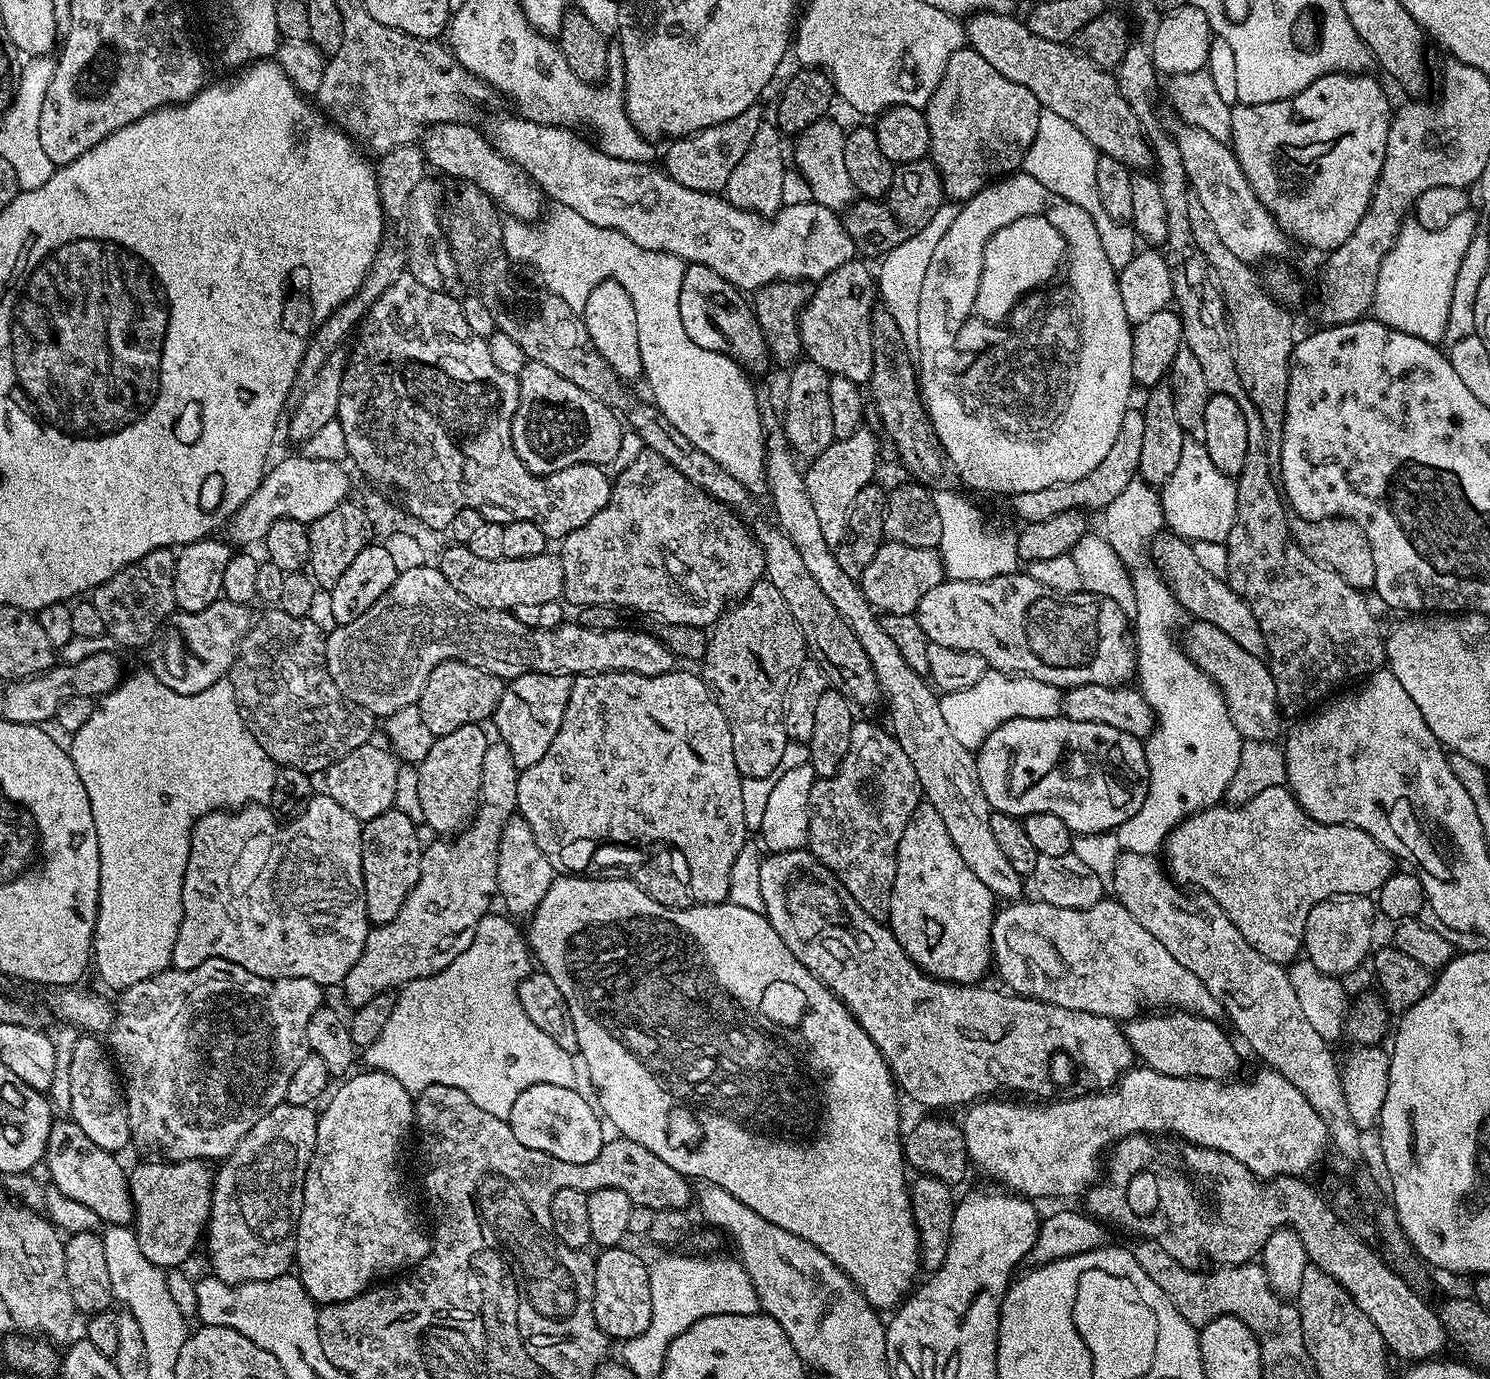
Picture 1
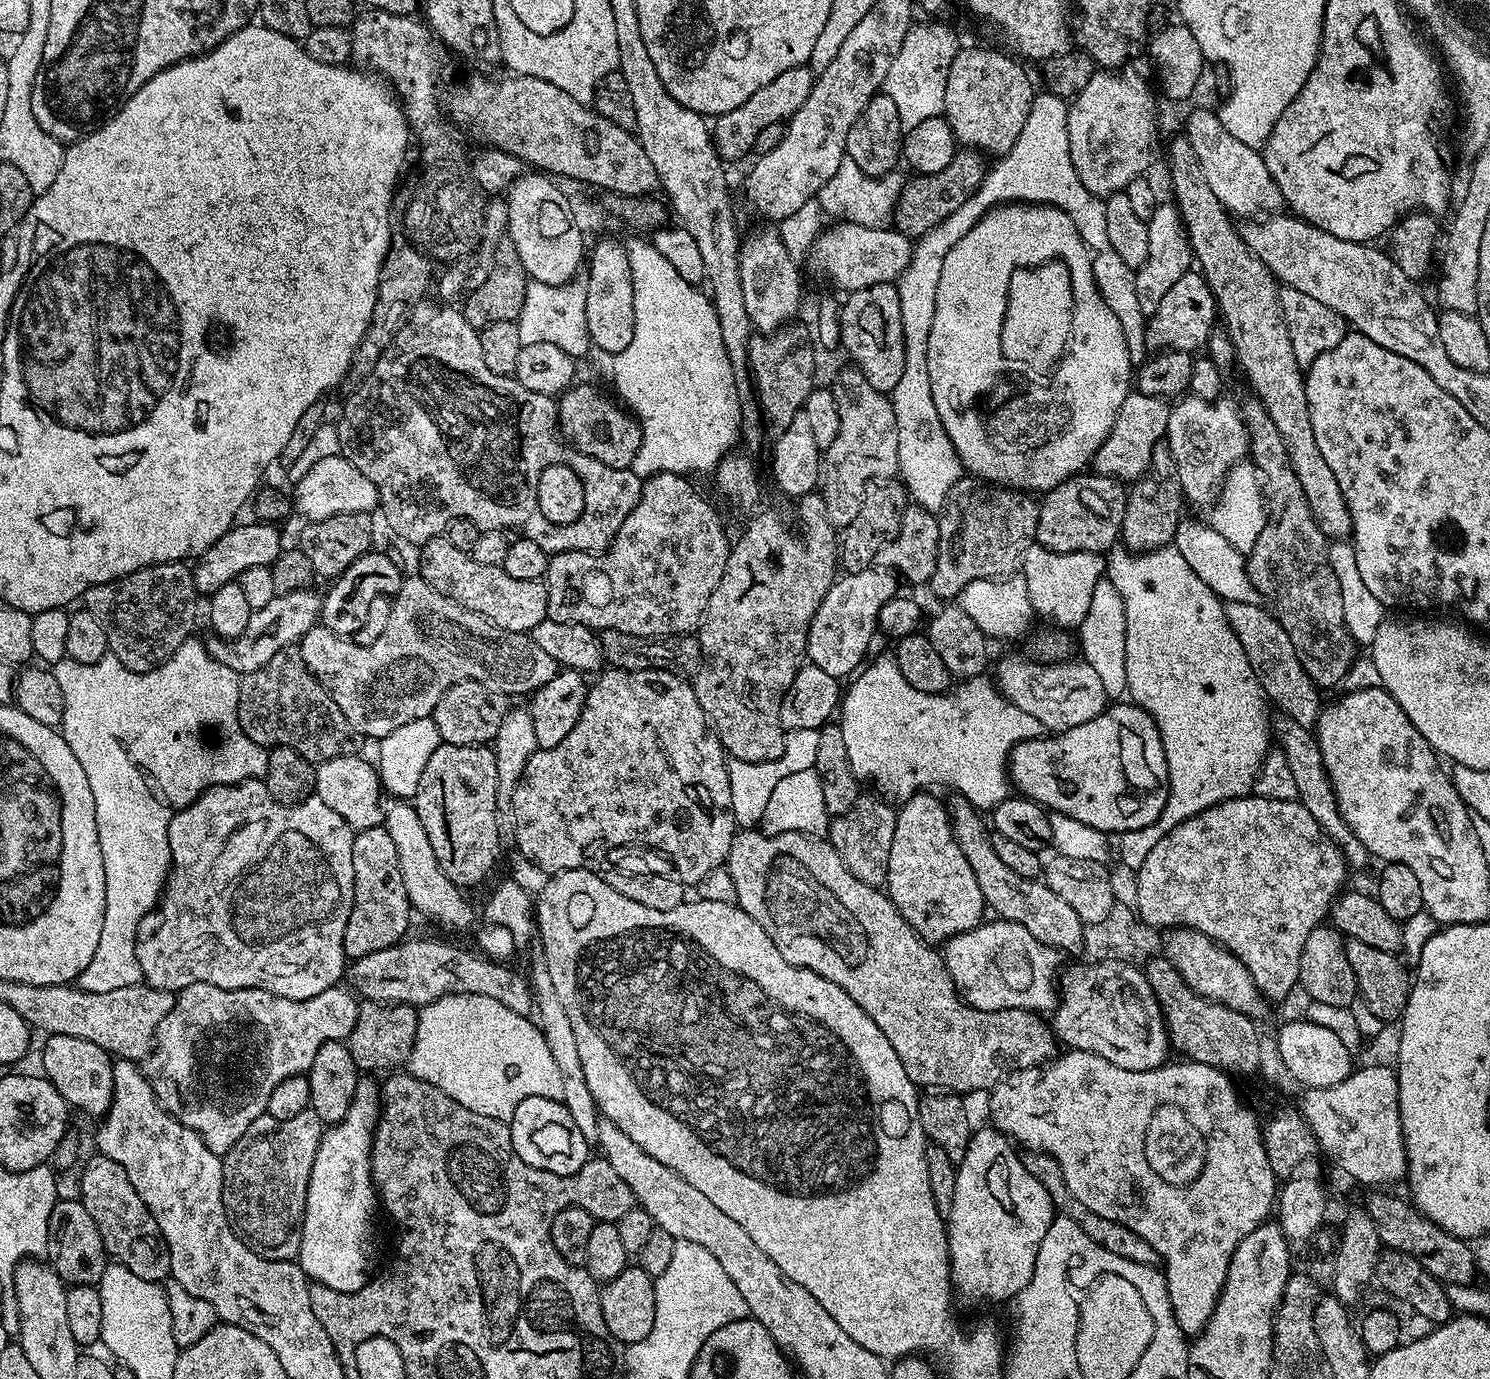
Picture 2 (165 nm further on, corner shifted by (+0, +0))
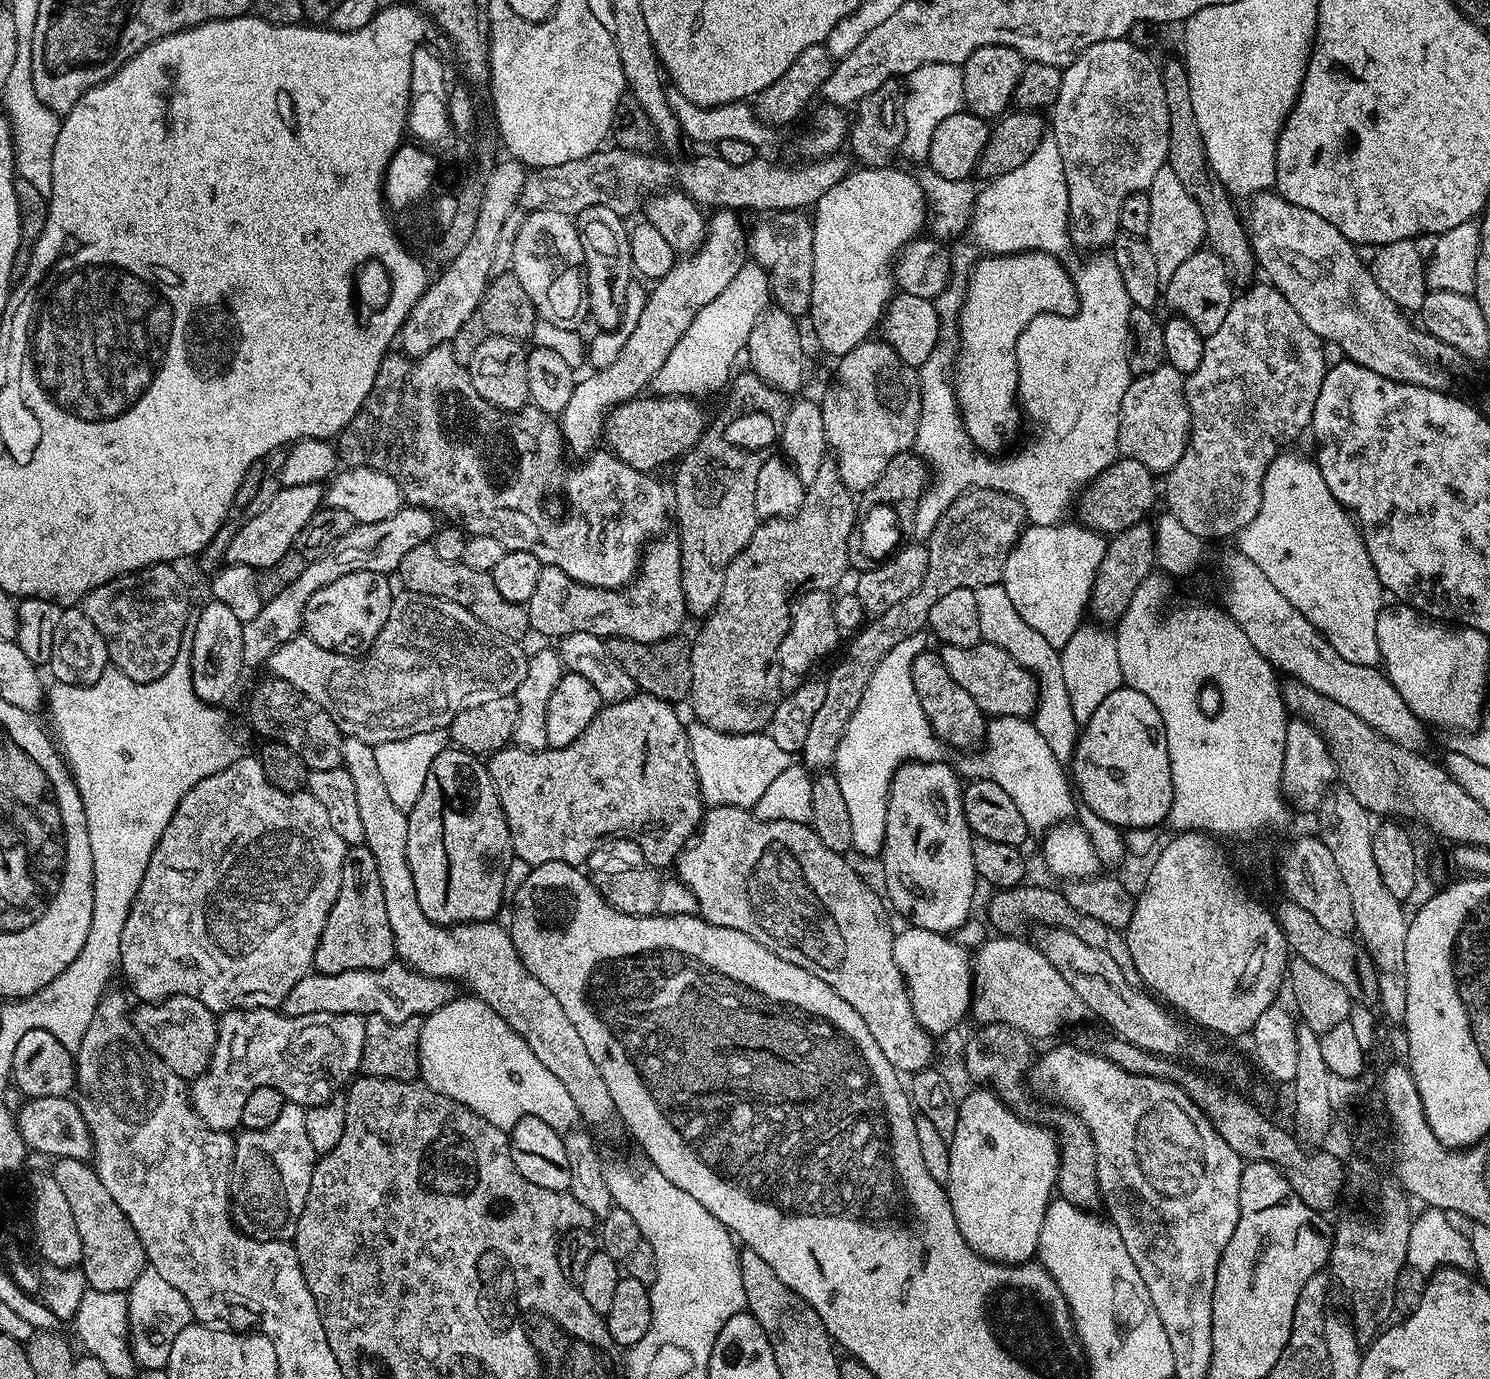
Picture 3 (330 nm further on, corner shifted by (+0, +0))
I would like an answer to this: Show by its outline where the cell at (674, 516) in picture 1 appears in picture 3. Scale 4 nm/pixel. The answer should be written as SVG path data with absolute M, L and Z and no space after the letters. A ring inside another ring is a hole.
M662 536L645 547L636 579L623 588L595 588L570 578L554 566L543 565L538 574L538 586L526 605L531 631L553 638L566 634L621 636L647 644L673 639L689 611L682 590L680 541Z

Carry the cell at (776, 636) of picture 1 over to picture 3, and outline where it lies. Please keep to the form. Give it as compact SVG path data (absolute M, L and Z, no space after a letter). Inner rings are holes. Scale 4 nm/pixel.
M826 458L818 466L814 482L807 485L802 506L795 516L768 518L757 523L750 542L730 562L726 570L726 586L722 586L722 598L716 609L708 613L696 641L691 641L692 691L690 705L699 723L719 732L730 734L754 734L764 732L774 718L774 710L782 699L780 692L780 647L782 638L792 621L794 601L801 590L832 590L844 576L850 555L847 542L858 524L858 504L854 494L842 482L835 459Z

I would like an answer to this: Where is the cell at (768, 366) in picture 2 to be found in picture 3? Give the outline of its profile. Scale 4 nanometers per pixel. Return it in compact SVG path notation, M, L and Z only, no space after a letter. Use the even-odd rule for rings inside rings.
M745 370L745 372L737 371L731 377L730 383L727 385L728 401L724 404L724 409L716 416L716 421L709 423L705 427L704 432L700 436L700 441L691 448L690 451L679 461L680 469L676 472L676 524L680 527L678 539L680 541L680 557L682 558L682 590L686 598L686 606L689 613L694 617L707 617L708 613L716 609L718 598L722 598L722 586L726 586L726 570L730 566L730 562L734 562L734 558L738 558L738 554L750 542L750 538L754 534L758 517L756 515L756 491L758 490L758 470L762 470L764 461L769 459L770 452L767 448L776 448L780 435L782 434L782 426L786 422L786 414L790 407L790 400L785 393L780 392L776 388L769 386L762 378L758 378L755 372Z

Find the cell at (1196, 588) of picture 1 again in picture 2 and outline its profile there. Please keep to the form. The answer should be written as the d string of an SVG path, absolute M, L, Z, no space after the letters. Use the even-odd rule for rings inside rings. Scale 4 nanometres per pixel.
M1225 603L1224 612L1228 615L1230 630L1234 630L1238 642L1242 642L1242 650L1246 650L1246 658L1250 658L1250 666L1254 666L1254 674L1262 686L1265 697L1273 705L1276 703L1283 715L1289 716L1303 728L1311 729L1320 716L1322 699L1320 700L1319 694L1321 693L1314 690L1310 674L1302 670L1302 662L1298 662L1298 654L1295 653L1286 630L1282 630L1275 615L1267 607L1264 607L1265 609L1260 607L1259 603Z

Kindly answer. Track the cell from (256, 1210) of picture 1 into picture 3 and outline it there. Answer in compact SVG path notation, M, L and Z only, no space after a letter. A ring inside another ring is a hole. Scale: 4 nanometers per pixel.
M285 1103L282 1114L278 1114L278 1119L270 1126L266 1126L266 1130L244 1130L239 1135L235 1137L236 1153L234 1154L234 1166L232 1167L232 1219L235 1220L237 1228L245 1236L253 1236L255 1240L295 1241L298 1218L302 1218L302 1206L306 1206L306 1194L310 1194L310 1178L314 1174L314 1166L318 1159L314 1146L310 1146L310 1137L306 1134L306 1109L304 1105Z

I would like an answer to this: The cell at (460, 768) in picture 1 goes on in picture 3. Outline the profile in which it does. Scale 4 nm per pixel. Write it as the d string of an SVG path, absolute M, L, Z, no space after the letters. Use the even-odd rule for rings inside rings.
M458 747L444 748L442 754L430 762L426 786L422 786L422 794L407 817L406 856L410 874L414 878L414 894L418 894L418 906L422 906L422 914L426 914L430 922L445 926L495 921L499 917L496 915L500 907L506 904L506 870L510 870L514 853L508 823L488 773L487 763L481 757Z

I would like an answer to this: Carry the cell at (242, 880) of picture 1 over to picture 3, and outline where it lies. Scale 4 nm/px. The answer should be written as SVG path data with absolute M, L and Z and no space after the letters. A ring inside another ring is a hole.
M245 754L235 760L226 770L218 774L210 774L202 778L178 802L178 810L174 818L162 830L162 838L158 838L158 846L154 846L154 854L150 854L150 862L146 866L146 874L138 886L138 894L132 903L130 914L126 918L126 926L122 930L120 943L119 971L124 972L128 984L132 987L131 995L137 996L140 1002L155 1002L171 996L189 996L198 998L202 1006L212 1012L223 1014L238 1008L274 1008L283 1005L286 994L298 986L301 978L313 971L314 950L318 950L318 938L322 938L322 926L326 926L326 918L338 898L338 886L342 882L342 862L346 845L334 826L330 826L330 817L326 810L307 790L283 792L273 786L266 778L266 770L262 770L262 762L255 755Z

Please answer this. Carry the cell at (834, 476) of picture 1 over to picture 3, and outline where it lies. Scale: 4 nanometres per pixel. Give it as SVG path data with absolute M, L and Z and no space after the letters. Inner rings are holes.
M880 338L854 346L835 364L832 385L819 401L822 426L826 426L828 447L834 453L842 482L853 494L861 494L875 486L894 457L916 443L920 374Z

